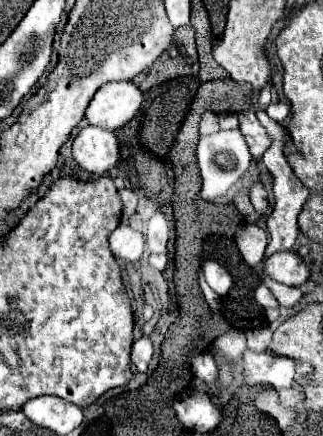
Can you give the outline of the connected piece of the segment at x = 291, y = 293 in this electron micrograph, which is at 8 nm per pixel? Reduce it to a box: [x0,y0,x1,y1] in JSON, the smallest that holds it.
[262,274,302,306]

